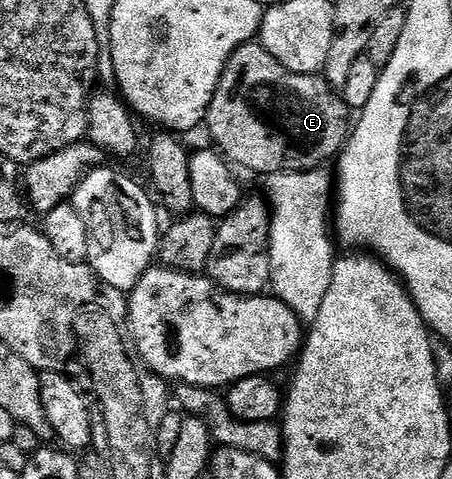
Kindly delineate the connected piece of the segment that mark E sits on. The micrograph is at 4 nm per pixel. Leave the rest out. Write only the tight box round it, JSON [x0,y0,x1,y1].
[205,40,353,176]

